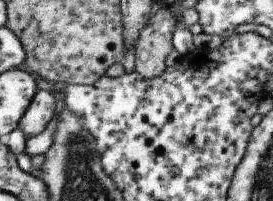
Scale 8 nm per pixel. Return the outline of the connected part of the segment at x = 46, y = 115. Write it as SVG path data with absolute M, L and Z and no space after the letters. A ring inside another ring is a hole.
M38 90L38 92L35 92L28 108L26 108L16 126L25 139L40 134L46 128L56 112L58 99L59 97L50 91Z

